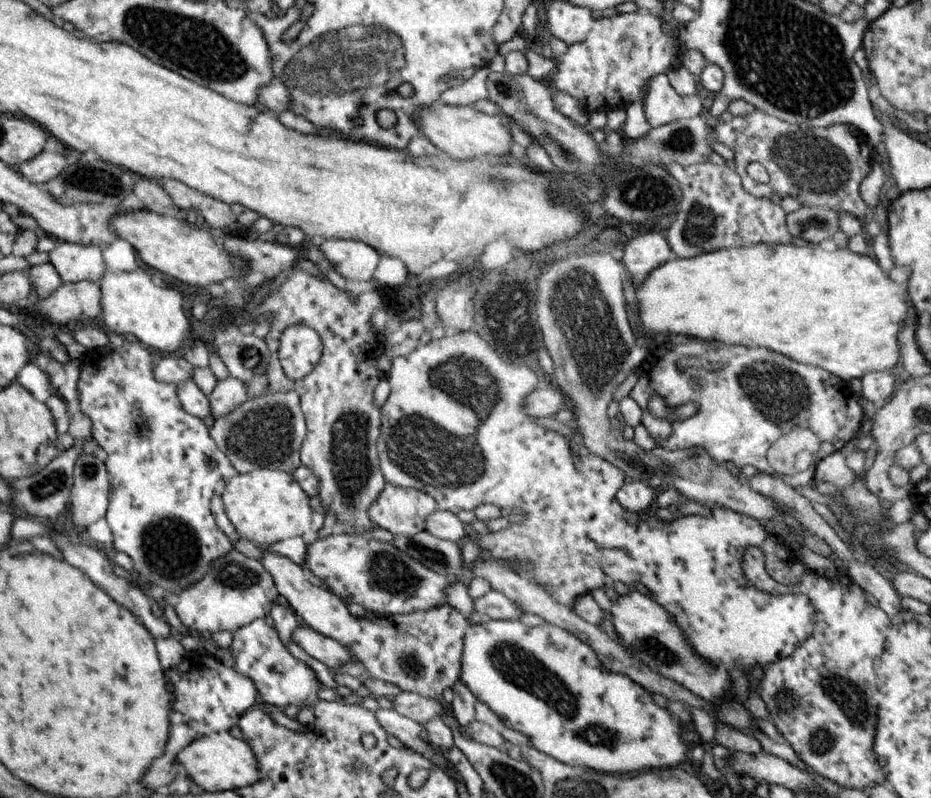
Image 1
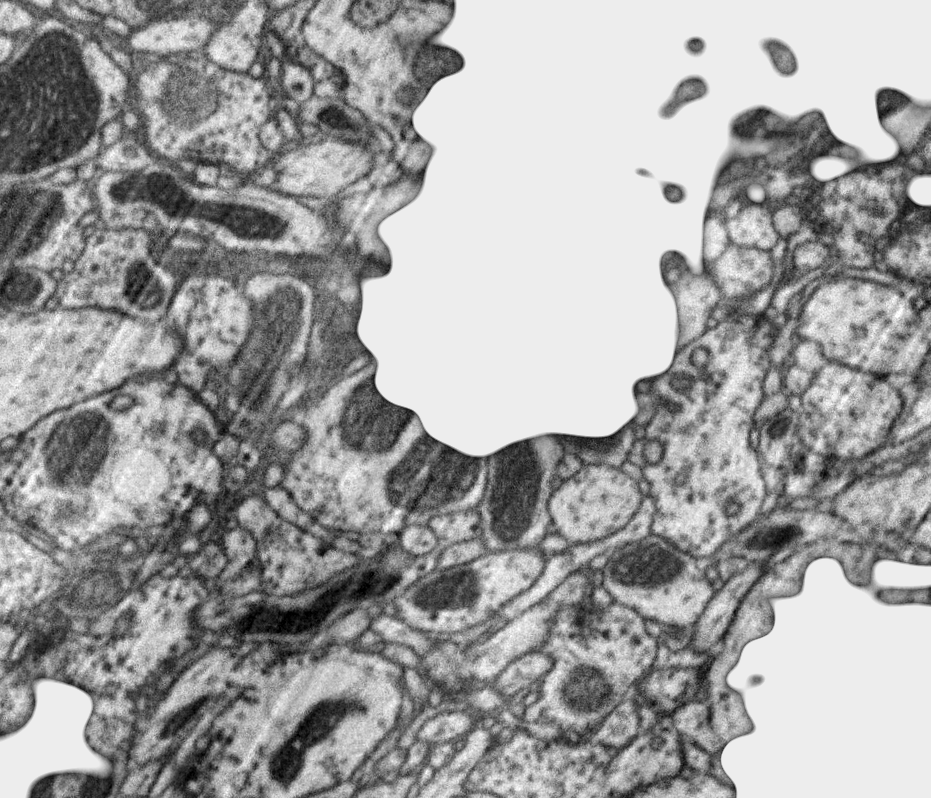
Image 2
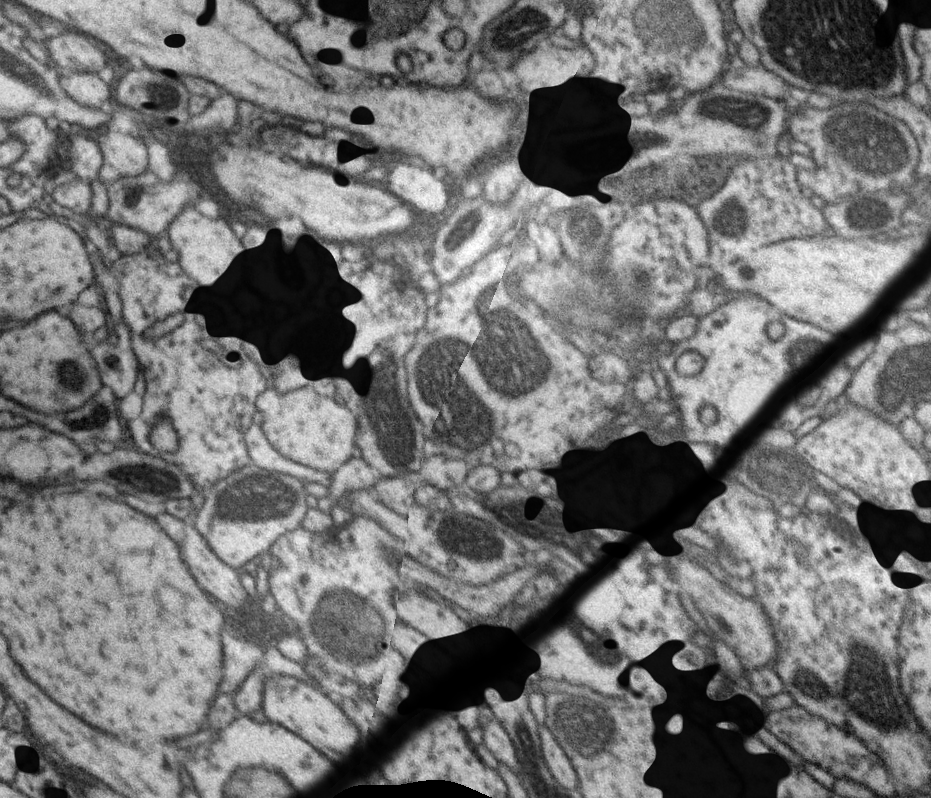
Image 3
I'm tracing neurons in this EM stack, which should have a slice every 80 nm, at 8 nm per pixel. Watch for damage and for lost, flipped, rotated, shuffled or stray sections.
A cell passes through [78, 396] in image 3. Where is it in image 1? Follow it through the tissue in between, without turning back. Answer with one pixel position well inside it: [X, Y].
[30, 443]

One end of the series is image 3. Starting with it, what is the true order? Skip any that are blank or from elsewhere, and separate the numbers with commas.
3, 2, 1

